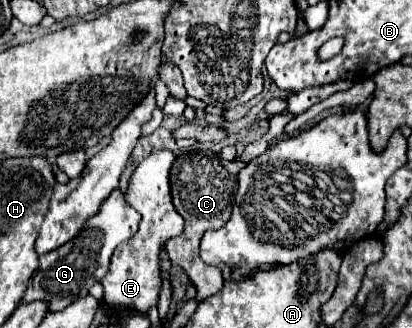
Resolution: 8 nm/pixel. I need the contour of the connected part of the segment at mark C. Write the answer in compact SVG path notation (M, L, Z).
M197 150L177 156L171 168L171 196L177 212L185 218L185 230L181 236L171 238L165 244L165 250L175 266L181 266L191 282L197 286L197 300L209 298L217 294L223 288L223 276L221 270L215 266L207 266L199 258L199 240L205 234L205 230L217 230L225 226L225 222L231 218L233 210L233 198L237 192L237 172L245 164L241 160L227 162L219 154L213 154L211 150Z

